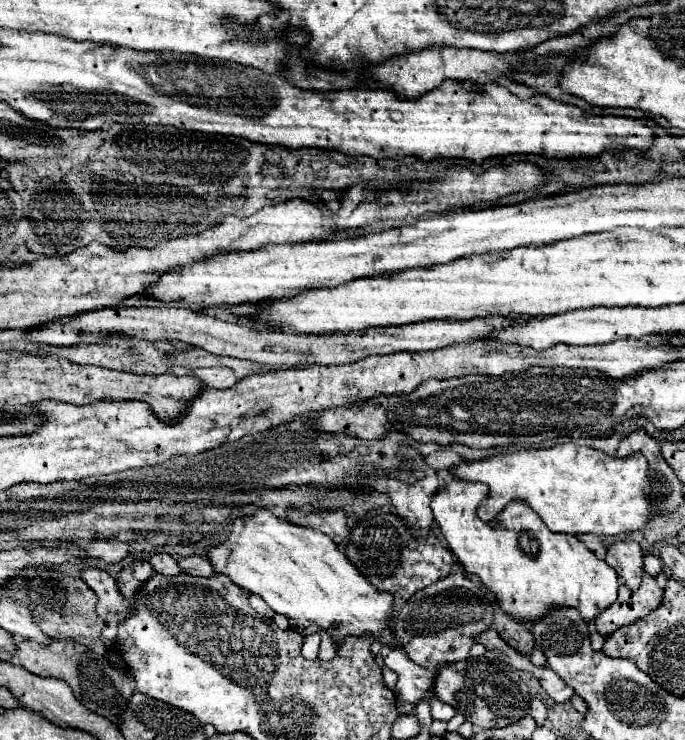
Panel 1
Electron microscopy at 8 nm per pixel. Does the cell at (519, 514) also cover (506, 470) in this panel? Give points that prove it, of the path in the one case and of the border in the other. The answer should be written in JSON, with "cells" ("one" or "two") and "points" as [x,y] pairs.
{"cells":"two","points":[[493,521],[499,513],[502,513],[507,508],[508,504],[512,504],[513,501],[522,501],[522,504],[527,504],[537,513],[545,525]]}

